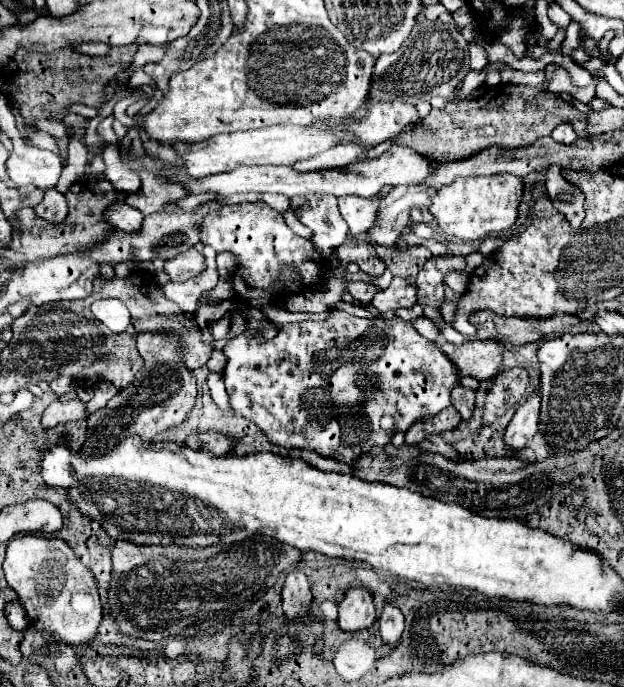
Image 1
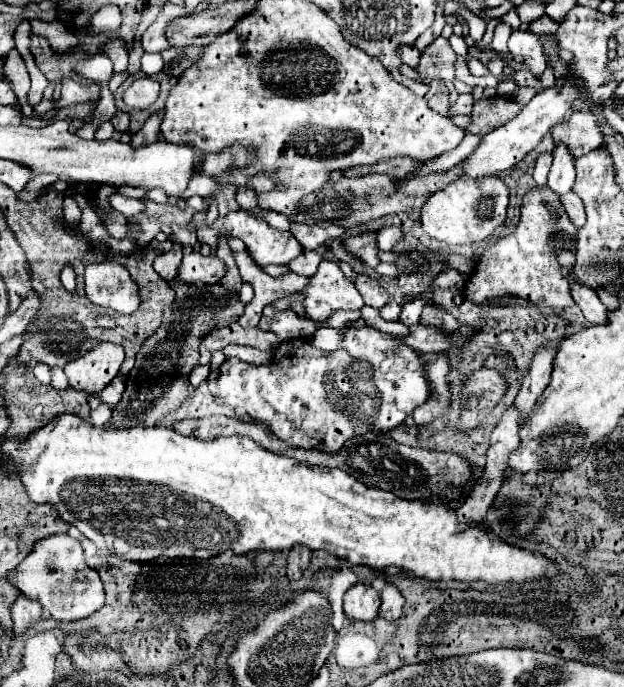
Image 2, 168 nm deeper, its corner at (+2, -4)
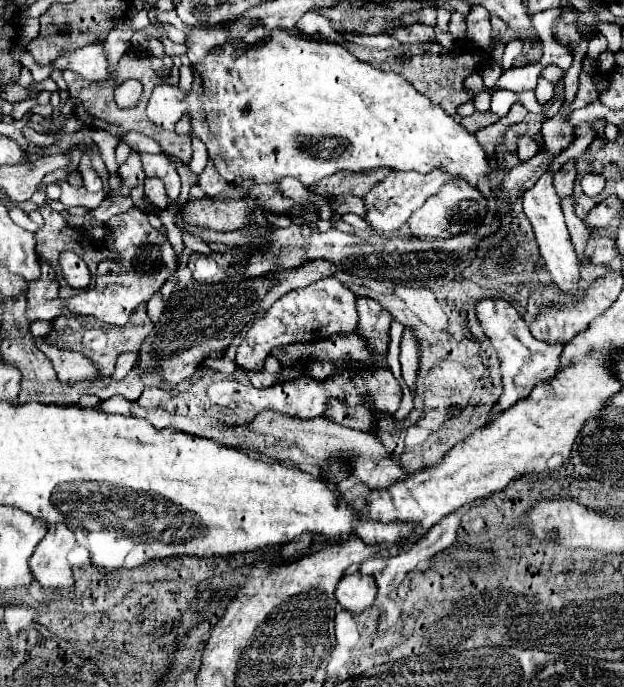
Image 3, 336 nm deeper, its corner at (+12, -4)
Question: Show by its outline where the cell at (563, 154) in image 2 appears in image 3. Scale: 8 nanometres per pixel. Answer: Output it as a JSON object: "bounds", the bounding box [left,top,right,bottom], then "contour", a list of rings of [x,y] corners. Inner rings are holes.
{"bounds":[522,173,578,297],"contour":[[[544,173],[538,179],[538,183],[522,195],[522,201],[524,201],[524,213],[526,213],[526,217],[534,229],[534,235],[536,235],[536,241],[540,247],[540,255],[546,263],[546,269],[550,271],[552,281],[562,291],[566,291],[568,295],[574,297],[576,285],[578,285],[578,257],[576,257],[574,247],[570,243],[570,235],[568,235],[564,215],[562,215],[562,207],[560,207],[560,197],[556,195],[554,185],[552,185],[552,175]]]}

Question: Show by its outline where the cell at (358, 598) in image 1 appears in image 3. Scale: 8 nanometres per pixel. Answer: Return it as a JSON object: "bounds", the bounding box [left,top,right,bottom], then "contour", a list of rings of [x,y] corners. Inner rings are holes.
{"bounds":[336,571,376,613],"contour":[[[360,571],[344,575],[336,587],[336,599],[342,609],[362,613],[372,607],[376,599],[376,581],[374,575],[364,575]]]}

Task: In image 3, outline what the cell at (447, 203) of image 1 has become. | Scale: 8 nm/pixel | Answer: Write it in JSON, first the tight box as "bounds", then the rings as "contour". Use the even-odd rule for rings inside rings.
{"bounds":[406,179,488,239],"contour":[[[454,179],[454,181],[448,181],[444,187],[440,187],[436,195],[428,197],[426,203],[420,209],[416,209],[406,223],[412,237],[448,239],[452,235],[472,229],[468,227],[468,223],[482,223],[486,219],[486,213],[488,213],[488,199],[478,189],[470,187],[464,179]]]}

